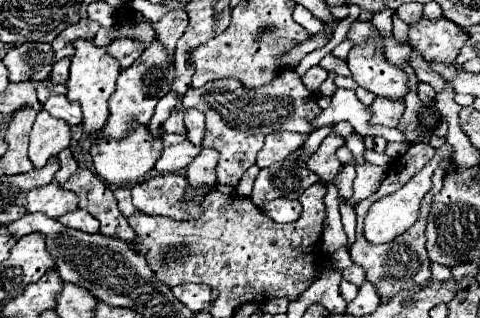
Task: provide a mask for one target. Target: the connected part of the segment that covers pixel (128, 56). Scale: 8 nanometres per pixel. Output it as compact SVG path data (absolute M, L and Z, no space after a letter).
M114 40L108 44L108 54L114 56L122 68L128 68L142 54L142 48L138 48L136 40Z

